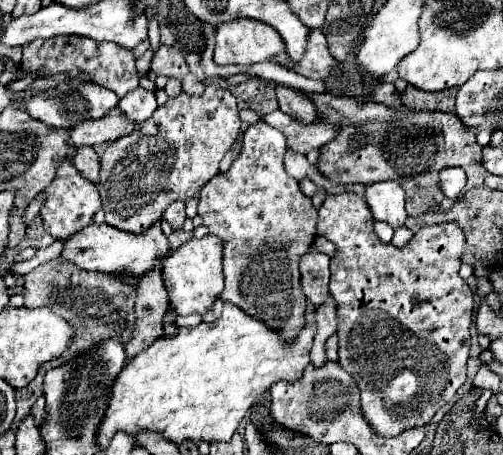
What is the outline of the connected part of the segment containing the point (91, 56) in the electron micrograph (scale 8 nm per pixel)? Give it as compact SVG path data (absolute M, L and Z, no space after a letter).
M54 36L54 38L38 38L26 44L20 66L24 70L44 68L44 76L54 76L54 74L78 76L88 82L110 88L122 98L126 92L138 88L138 70L134 66L134 60L136 58L132 50L112 42L96 42L82 36Z

